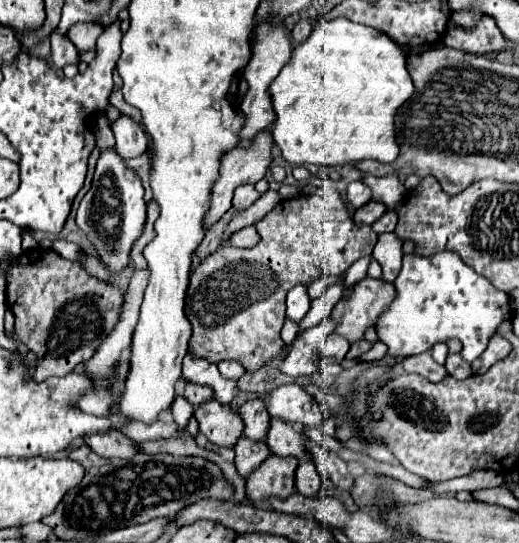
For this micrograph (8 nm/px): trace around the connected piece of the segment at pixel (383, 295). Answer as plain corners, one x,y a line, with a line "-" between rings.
364,277
362,281
354,283
352,287
344,287
342,297
338,299
338,303
334,305
332,311
332,319
336,321
336,329
334,333
346,337
350,343
356,343
360,339
364,339
364,333
368,327
376,327
378,317
390,307
390,303
396,299
396,289
394,283
388,283
384,279
372,279
372,277

